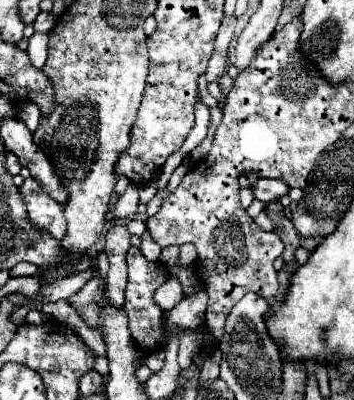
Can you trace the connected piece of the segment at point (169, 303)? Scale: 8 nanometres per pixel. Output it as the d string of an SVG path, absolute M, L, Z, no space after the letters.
M168 277L168 281L154 293L154 301L162 311L172 309L182 297L184 297L184 289L176 277Z

